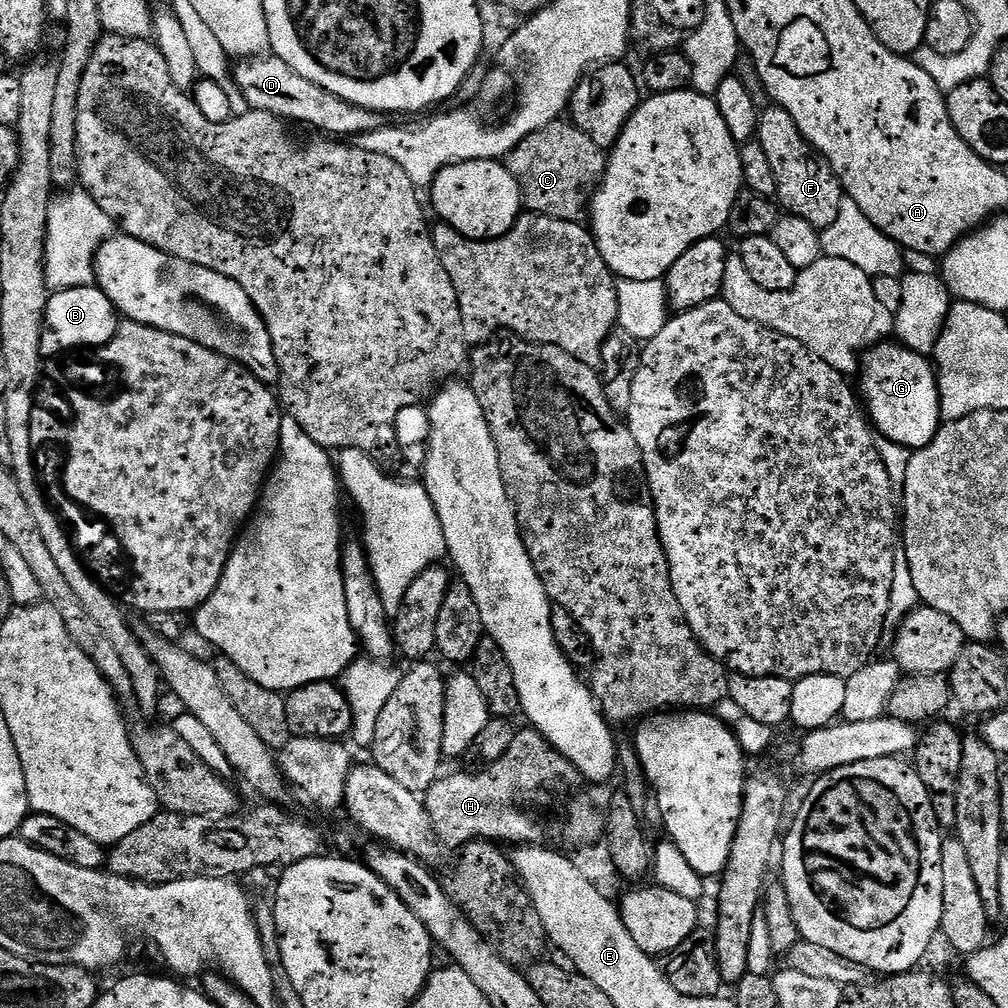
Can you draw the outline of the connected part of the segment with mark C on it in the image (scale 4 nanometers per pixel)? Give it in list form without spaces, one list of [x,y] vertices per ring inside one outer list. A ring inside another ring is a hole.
[[[557,118],[550,126],[542,126],[542,130],[534,130],[506,157],[510,174],[514,174],[514,182],[520,187],[520,198],[528,212],[536,212],[540,216],[549,216],[559,220],[581,219],[580,215],[589,211],[592,195],[600,187],[604,179],[604,168],[608,164],[605,149],[599,148],[594,138],[586,138],[582,130],[564,118]]]

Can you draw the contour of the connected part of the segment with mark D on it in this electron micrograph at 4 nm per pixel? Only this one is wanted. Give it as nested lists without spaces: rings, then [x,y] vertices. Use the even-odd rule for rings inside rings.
[[[265,54],[259,58],[248,58],[236,68],[236,84],[244,95],[244,100],[249,109],[258,112],[269,112],[279,116],[285,122],[297,120],[300,124],[309,124],[317,128],[317,133],[328,138],[359,138],[366,134],[385,127],[385,113],[366,110],[362,106],[354,106],[338,94],[330,94],[330,90],[322,90],[310,78],[302,78],[286,62],[282,62],[277,56]]]

